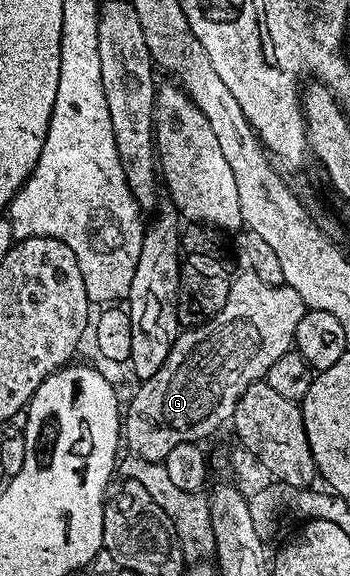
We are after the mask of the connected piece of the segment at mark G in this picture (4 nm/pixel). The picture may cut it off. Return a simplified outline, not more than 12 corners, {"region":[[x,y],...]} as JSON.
{"region":[[250,269],[123,417],[158,464],[234,418],[306,310]]}

